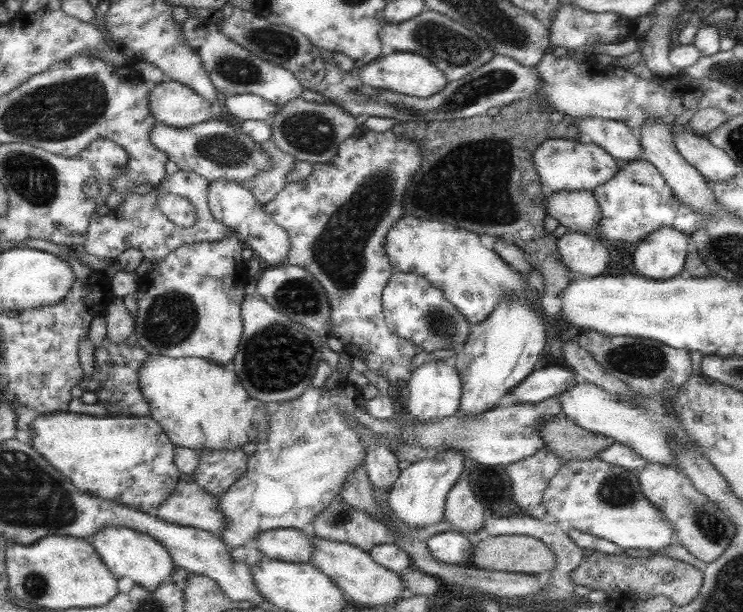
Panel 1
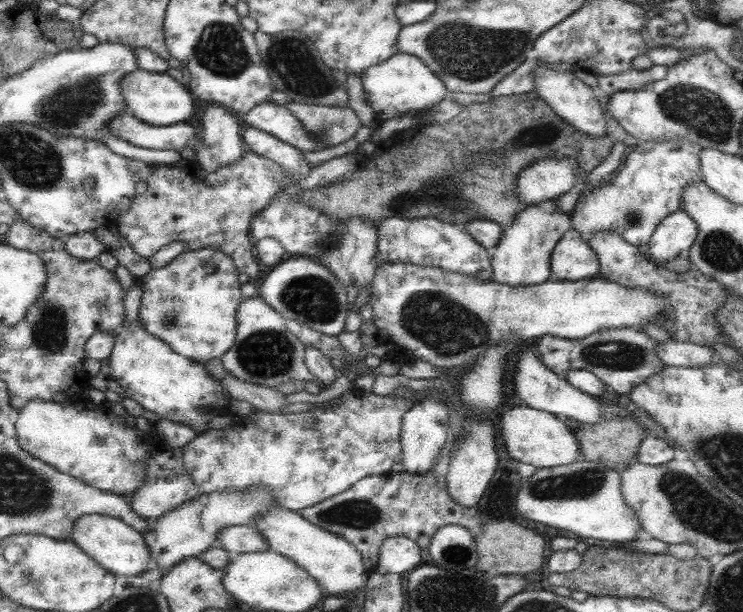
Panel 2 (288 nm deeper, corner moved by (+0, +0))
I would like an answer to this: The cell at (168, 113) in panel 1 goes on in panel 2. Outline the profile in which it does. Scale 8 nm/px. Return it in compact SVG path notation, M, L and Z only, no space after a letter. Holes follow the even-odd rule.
M135 70L125 74L125 78L119 82L121 94L123 94L123 102L125 102L125 110L129 114L133 114L135 118L139 118L141 122L147 122L151 126L173 126L179 124L183 120L187 120L187 116L193 112L193 96L191 92L185 88L185 84L177 84L171 76L163 74L155 74L155 72L147 72L147 70Z

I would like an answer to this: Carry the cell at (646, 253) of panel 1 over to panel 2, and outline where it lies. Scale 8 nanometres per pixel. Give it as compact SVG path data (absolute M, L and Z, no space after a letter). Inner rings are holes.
M673 212L663 218L647 242L647 258L653 264L667 264L669 260L687 254L697 236L697 226L685 212Z

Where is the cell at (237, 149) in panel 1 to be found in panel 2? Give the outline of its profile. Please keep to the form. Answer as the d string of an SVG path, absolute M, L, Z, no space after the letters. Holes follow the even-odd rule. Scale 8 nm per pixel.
M127 110L119 112L117 118L107 122L109 134L115 138L137 146L139 150L195 150L199 146L199 134L189 124L173 124L173 126L151 126L141 122Z

